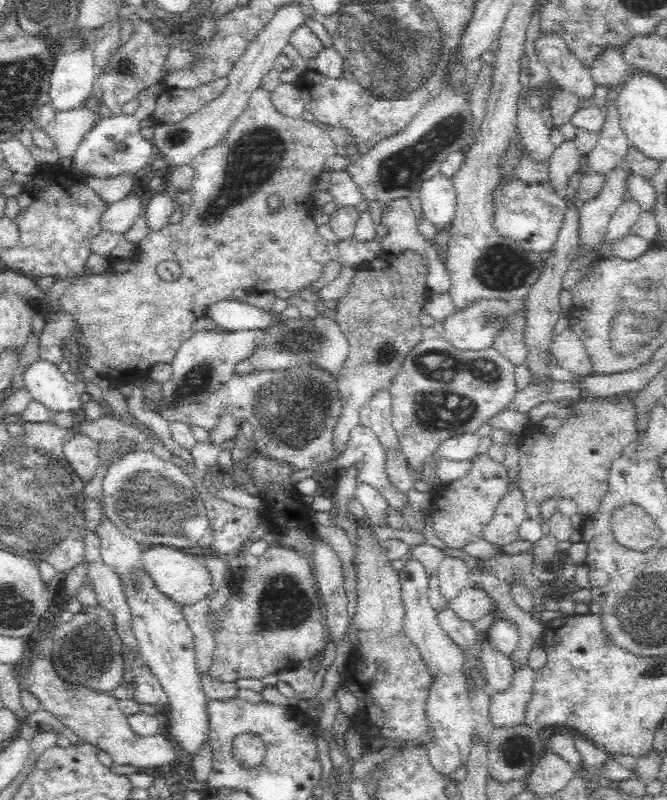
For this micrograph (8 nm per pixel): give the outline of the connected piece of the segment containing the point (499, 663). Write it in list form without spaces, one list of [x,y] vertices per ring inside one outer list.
[[[485,636],[479,641],[479,659],[487,679],[486,692],[492,695],[508,690],[515,670],[511,667],[509,657],[502,654]]]

